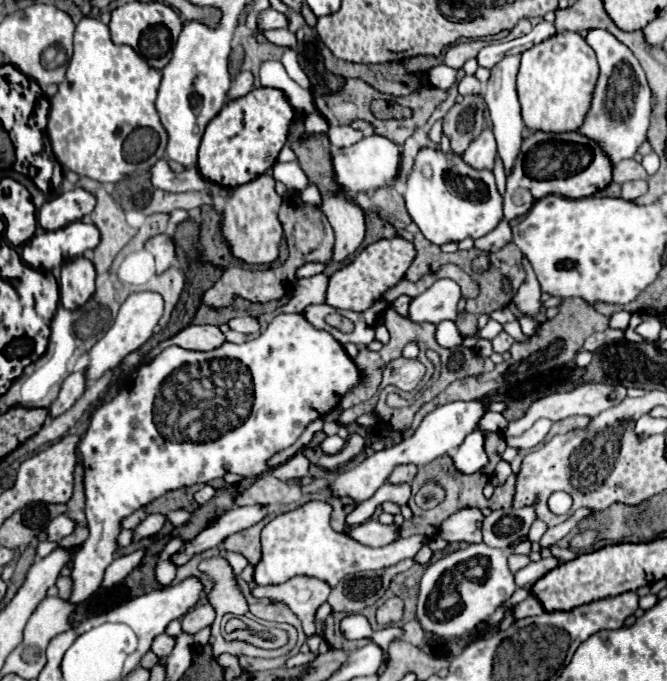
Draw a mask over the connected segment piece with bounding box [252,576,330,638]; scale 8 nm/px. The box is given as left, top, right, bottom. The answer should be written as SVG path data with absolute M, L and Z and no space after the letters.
M296 578L288 580L286 584L280 586L256 586L252 588L252 596L256 600L274 600L286 604L300 620L304 626L304 634L310 638L316 634L314 630L314 614L320 604L326 602L330 594L328 584L322 580L312 580L312 578Z

